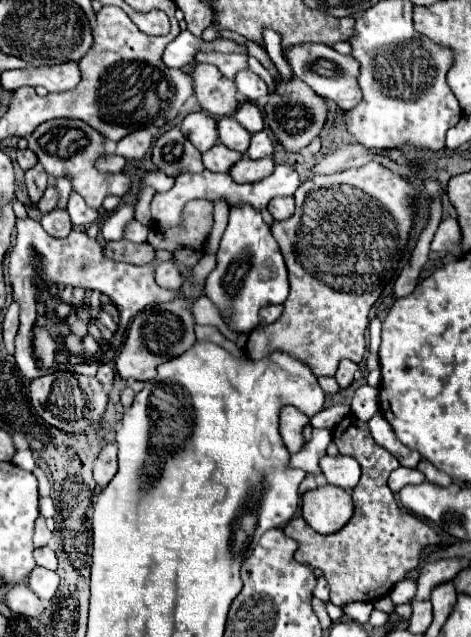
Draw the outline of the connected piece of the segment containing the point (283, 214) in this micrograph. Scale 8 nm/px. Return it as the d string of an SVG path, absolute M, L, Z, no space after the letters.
M278 198L278 200L270 200L268 204L268 212L274 216L274 220L288 220L294 214L294 198Z

